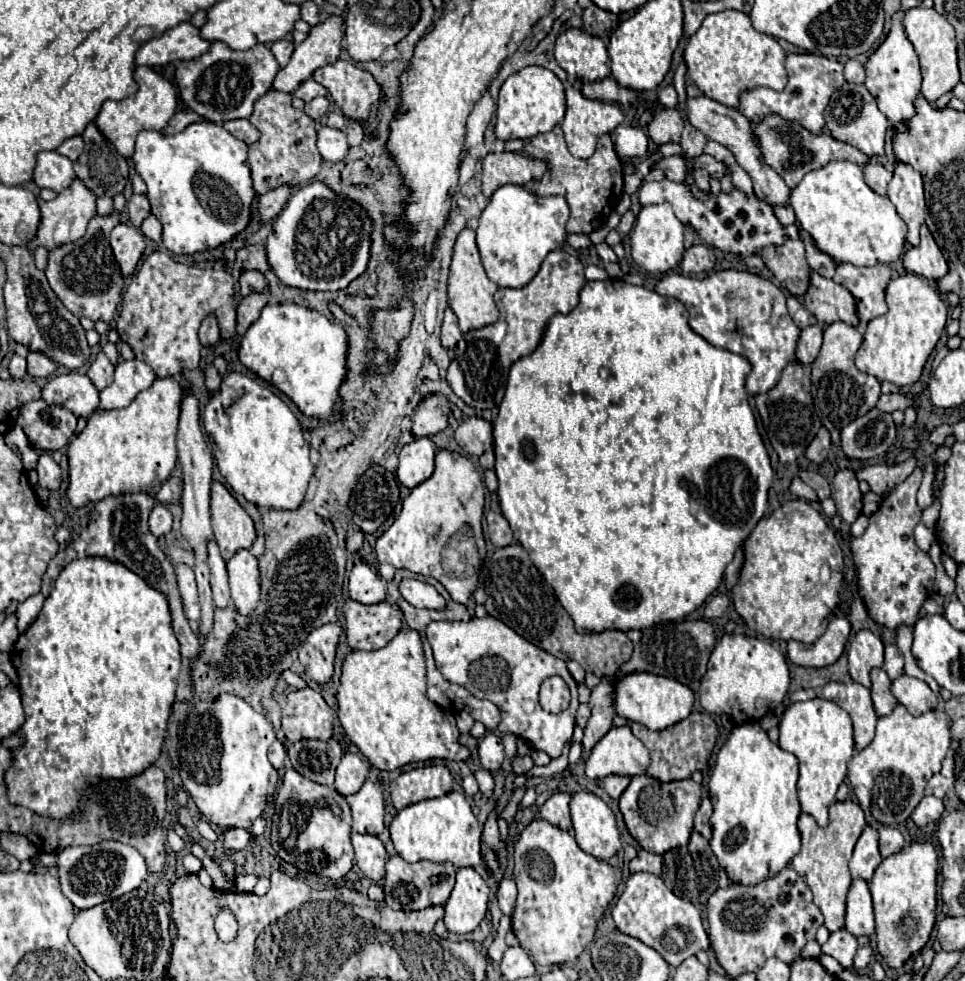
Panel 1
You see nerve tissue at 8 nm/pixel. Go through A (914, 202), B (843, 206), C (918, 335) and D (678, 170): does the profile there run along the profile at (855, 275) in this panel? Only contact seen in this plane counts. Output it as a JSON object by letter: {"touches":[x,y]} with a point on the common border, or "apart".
{"A":"apart","B":{"touches":[865,266]},"C":{"touches":[885,303]},"D":"apart"}

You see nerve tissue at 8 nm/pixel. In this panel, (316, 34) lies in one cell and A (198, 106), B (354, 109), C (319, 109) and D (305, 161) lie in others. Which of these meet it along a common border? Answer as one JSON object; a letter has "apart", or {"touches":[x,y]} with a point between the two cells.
{"A":{"touches":[274,77]},"B":{"touches":[324,65]},"C":"apart","D":{"touches":[282,91]}}

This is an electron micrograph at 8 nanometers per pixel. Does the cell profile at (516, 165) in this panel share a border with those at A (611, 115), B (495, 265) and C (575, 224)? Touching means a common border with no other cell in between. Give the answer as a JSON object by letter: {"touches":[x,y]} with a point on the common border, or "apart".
{"A":"apart","B":{"touches":[504,185]},"C":{"touches":[536,160]}}

